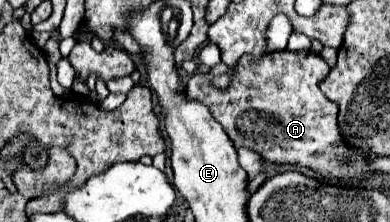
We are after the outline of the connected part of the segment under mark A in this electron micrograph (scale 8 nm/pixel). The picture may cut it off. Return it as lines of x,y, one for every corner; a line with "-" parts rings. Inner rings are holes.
284,50
260,58
246,54
234,68
218,64
208,74
194,74
186,84
186,96
190,96
190,100
202,100
202,104
210,108
210,114
222,124
236,148
246,146
268,162
306,166
322,176
358,178
368,174
370,168
366,156
342,140
336,120
338,106
318,88
328,72
330,66
312,50
-
228,70
234,72
230,88
214,88
210,78
-
346,158
352,160
350,166
342,166

